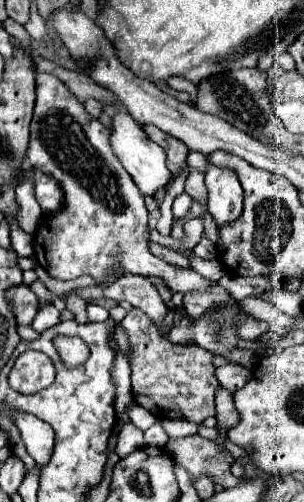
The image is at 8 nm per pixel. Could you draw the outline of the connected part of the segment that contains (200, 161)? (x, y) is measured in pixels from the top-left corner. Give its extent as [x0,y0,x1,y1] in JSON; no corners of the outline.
[187,151,207,173]

